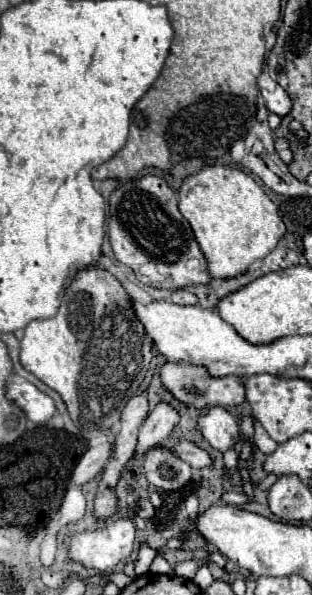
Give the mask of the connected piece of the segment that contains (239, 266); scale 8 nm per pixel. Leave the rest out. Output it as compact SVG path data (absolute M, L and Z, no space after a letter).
M210 165L202 167L196 175L188 175L182 181L182 187L178 191L178 207L180 213L190 223L194 237L208 261L208 273L214 279L226 279L242 275L256 259L266 257L284 235L286 227L278 215L278 207L270 201L270 197L262 191L262 187L244 171L228 167L228 165Z

